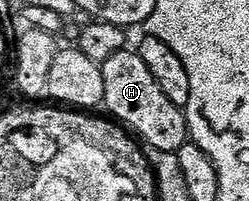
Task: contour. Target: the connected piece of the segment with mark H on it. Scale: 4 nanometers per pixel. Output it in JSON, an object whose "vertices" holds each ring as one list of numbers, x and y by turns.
{"vertices":[[126,49,118,52,117,55,113,55,111,59,107,60,101,68,105,79,106,99,104,104,106,109,108,108,113,113,111,115,118,122,133,130,145,143,147,141,146,146,148,148,176,153,190,142,186,112,165,95,161,87,158,86,157,79,153,78,149,67,146,66,145,61,141,59,136,50]]}

